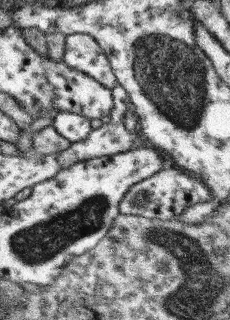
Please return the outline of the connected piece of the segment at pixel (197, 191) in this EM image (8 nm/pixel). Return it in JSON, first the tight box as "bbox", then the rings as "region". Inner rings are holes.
{"bbox":[119,166,211,220],"region":[[[172,166],[162,169],[146,180],[142,180],[131,187],[125,194],[120,204],[119,212],[122,214],[132,214],[134,216],[144,216],[146,218],[159,218],[168,220],[179,215],[184,209],[198,203],[205,203],[211,199],[209,188],[202,181],[188,175],[186,169],[181,170],[178,166]],[[142,192],[148,195],[148,203],[145,205],[134,205],[134,200]]]}

